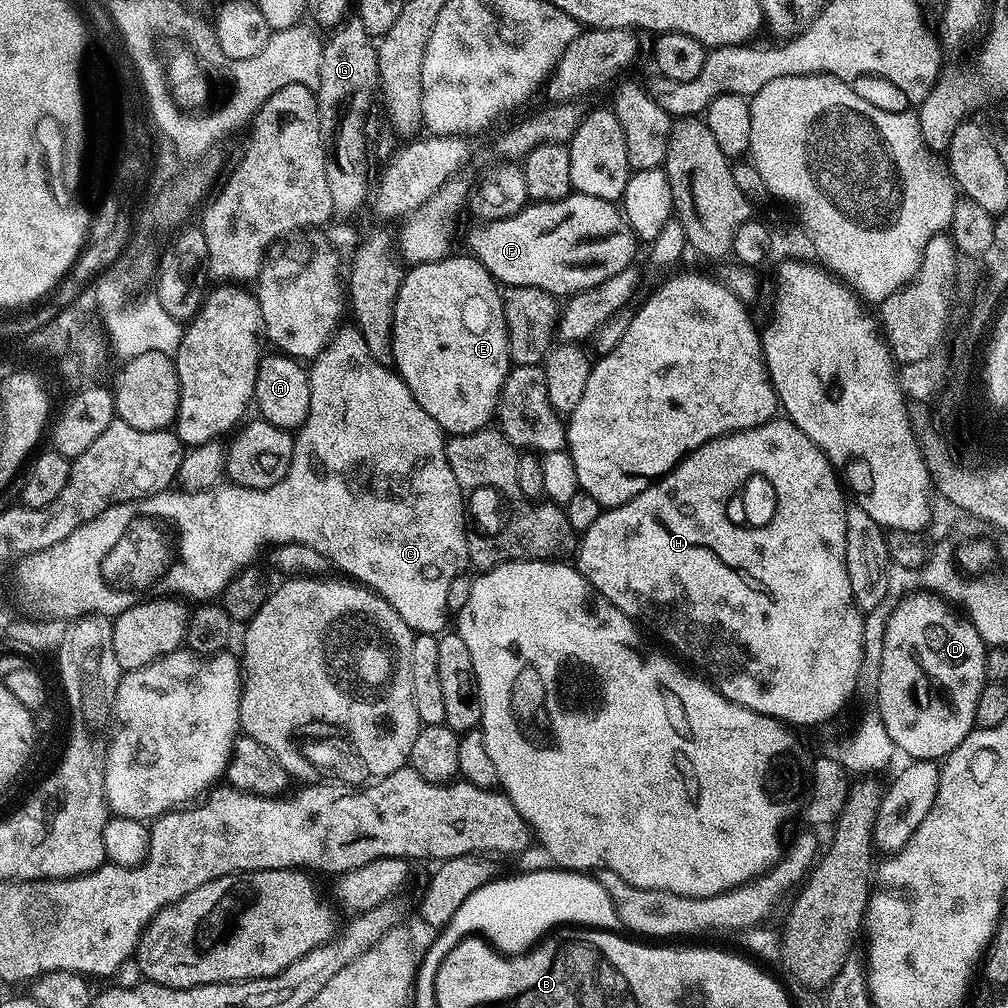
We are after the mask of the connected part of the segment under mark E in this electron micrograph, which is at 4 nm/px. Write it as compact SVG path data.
M449 254L443 260L417 264L404 273L394 306L392 359L395 371L414 394L418 406L438 422L445 433L465 436L489 427L496 415L496 403L510 371L508 331L504 321L501 289L485 268L470 254Z

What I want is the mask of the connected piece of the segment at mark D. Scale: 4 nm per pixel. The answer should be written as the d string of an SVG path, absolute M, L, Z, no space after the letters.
M931 590L915 592L898 604L886 626L881 676L874 685L878 715L897 749L912 760L943 761L976 727L978 694L986 683L986 645L971 620L948 608L949 601Z

